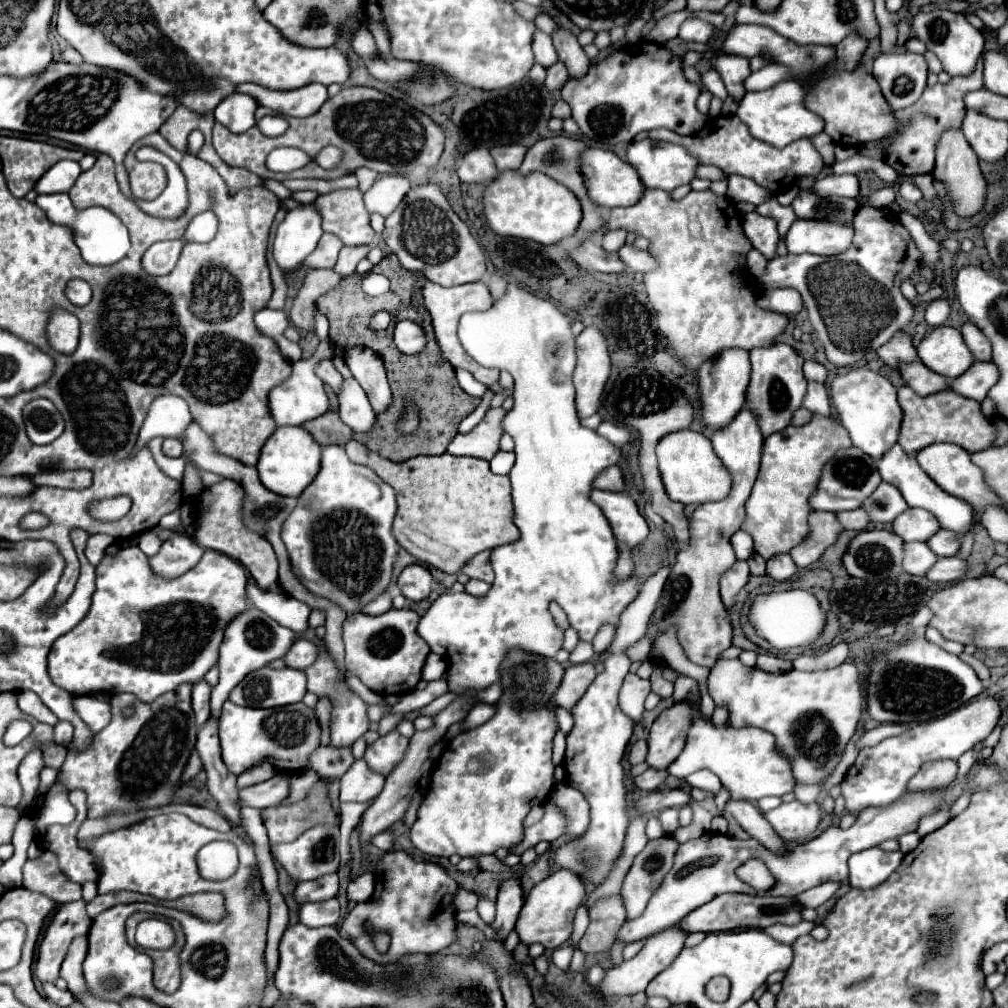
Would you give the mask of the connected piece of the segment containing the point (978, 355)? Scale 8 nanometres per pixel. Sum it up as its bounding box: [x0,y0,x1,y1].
[961,323,991,361]

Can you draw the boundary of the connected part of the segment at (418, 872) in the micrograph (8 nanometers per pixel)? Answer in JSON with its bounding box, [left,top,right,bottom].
[339,853,459,963]

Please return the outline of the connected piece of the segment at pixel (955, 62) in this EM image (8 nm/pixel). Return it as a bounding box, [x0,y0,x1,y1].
[911,9,983,77]

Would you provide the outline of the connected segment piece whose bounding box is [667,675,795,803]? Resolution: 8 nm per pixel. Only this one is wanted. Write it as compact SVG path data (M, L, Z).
M681 675L675 681L675 693L673 693L673 703L683 703L683 701L691 705L693 717L687 729L685 747L667 769L671 771L673 777L685 779L693 771L709 769L729 789L731 799L745 799L751 803L759 801L761 797L769 797L769 795L781 797L793 791L795 781L793 781L793 769L789 765L789 757L779 753L775 745L775 737L769 731L761 731L757 727L737 729L731 723L715 725L711 719L705 719L701 713L699 687L691 677L685 677L685 675Z

